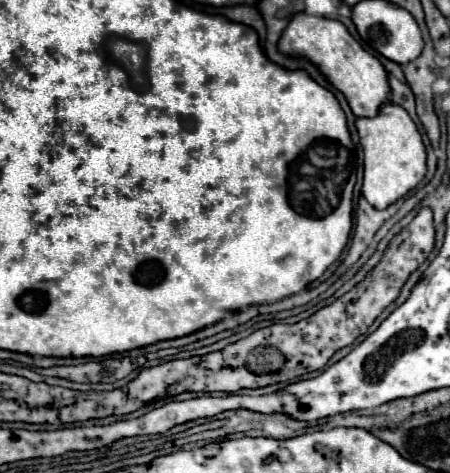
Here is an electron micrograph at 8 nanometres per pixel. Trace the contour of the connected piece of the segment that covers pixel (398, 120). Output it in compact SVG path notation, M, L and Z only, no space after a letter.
M384 103L380 113L372 119L356 121L360 143L364 149L364 183L362 195L376 209L386 209L396 203L408 191L412 191L426 175L426 149L418 127L402 109L394 103Z

